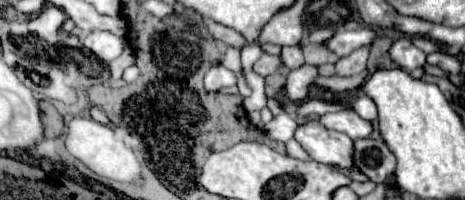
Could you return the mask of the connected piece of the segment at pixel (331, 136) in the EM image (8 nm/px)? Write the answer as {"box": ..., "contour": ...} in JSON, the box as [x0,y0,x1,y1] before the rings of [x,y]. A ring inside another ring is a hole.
{"box":[294,119,368,181],"contour":[[[308,119],[306,123],[298,125],[294,139],[302,145],[302,149],[316,161],[336,167],[338,171],[346,173],[354,181],[368,181],[352,161],[352,139],[342,135],[340,131],[326,129],[318,119]]]}

